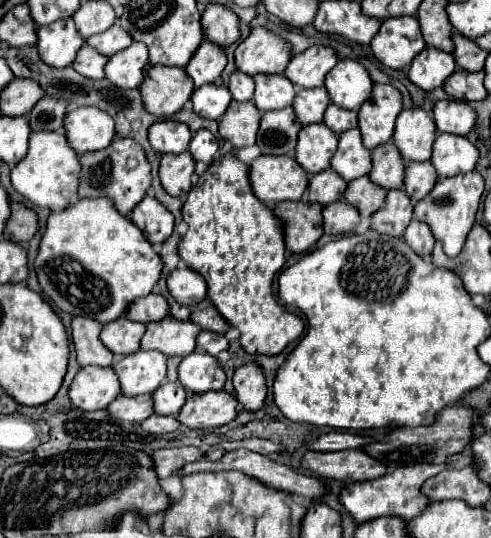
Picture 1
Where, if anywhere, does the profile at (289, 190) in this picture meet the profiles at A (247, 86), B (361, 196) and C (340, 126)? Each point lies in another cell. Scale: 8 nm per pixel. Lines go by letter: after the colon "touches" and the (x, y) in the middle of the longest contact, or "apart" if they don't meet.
A: apart
B: apart
C: apart

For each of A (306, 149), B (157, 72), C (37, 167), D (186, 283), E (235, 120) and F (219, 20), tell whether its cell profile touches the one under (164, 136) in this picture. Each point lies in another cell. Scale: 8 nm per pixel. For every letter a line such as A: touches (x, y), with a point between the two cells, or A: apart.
A: apart
B: touches (165, 118)
C: apart
D: apart
E: apart
F: apart

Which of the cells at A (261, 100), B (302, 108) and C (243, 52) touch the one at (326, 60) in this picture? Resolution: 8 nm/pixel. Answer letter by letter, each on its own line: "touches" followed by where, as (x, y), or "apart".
A: touches (291, 81)
B: touches (311, 88)
C: touches (288, 64)

